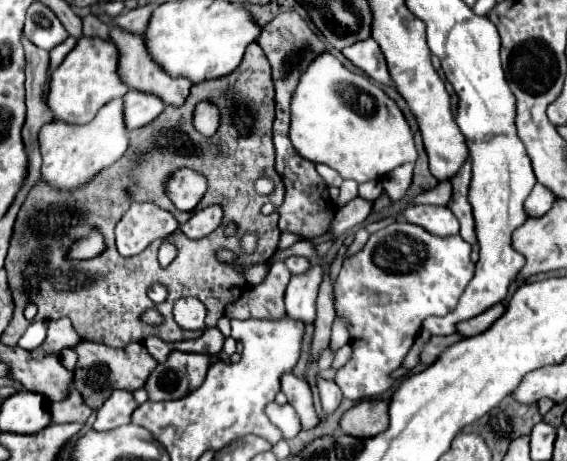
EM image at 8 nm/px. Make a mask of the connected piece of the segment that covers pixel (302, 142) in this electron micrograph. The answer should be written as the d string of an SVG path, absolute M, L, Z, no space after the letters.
M325 52L315 58L301 74L297 90L291 98L291 142L295 150L311 160L327 164L329 168L337 170L341 178L355 180L355 182L369 182L369 180L381 180L385 174L395 170L397 166L403 166L405 162L417 160L417 150L413 144L411 128L405 120L405 116L399 110L399 106L367 76L359 76L349 72L333 54Z

